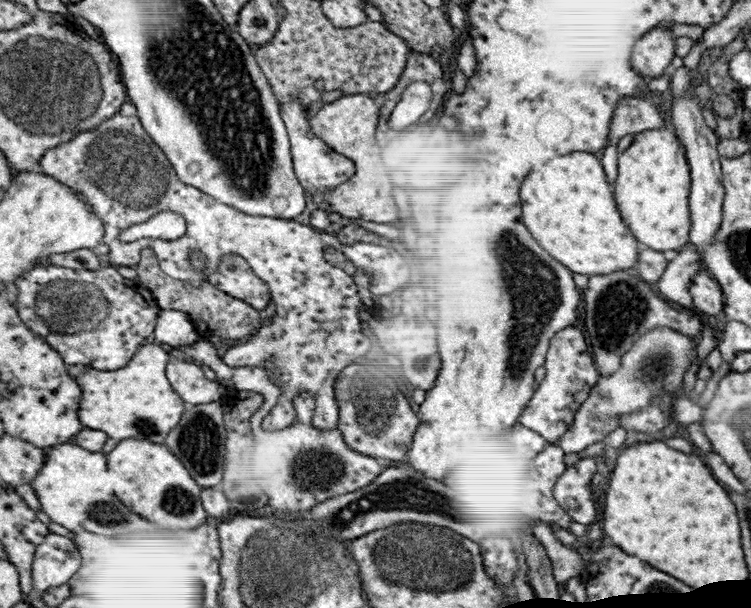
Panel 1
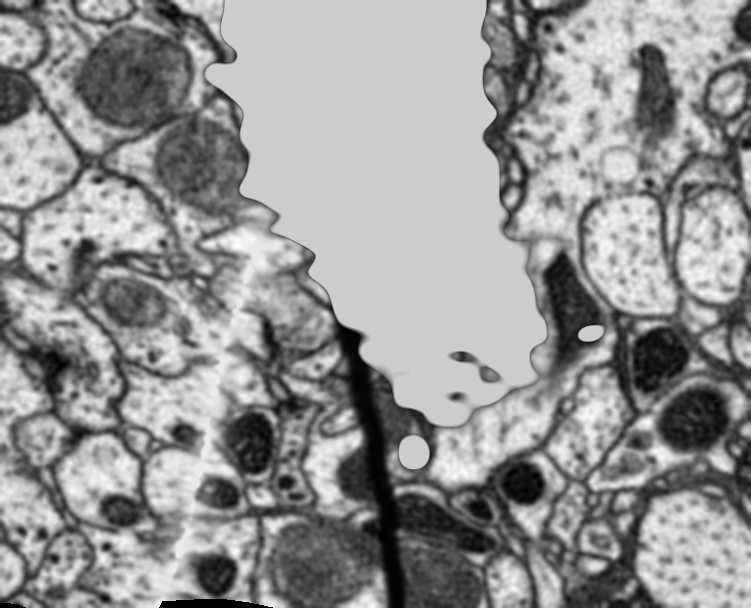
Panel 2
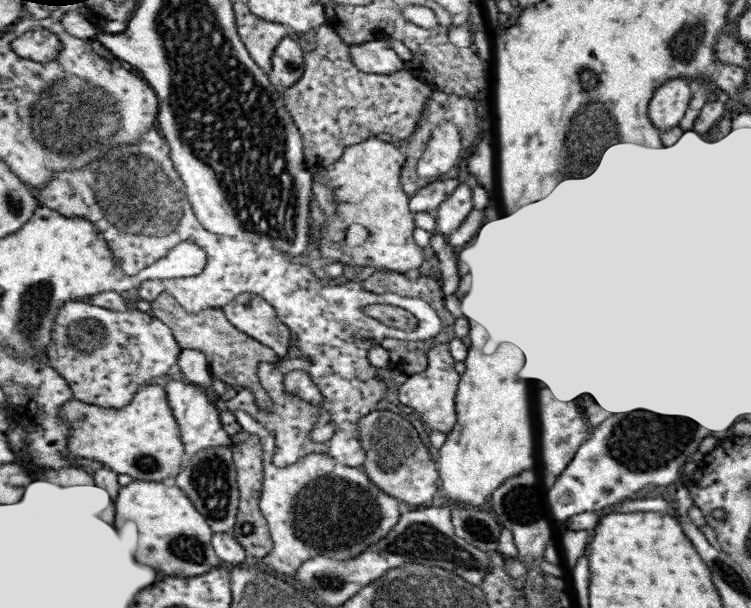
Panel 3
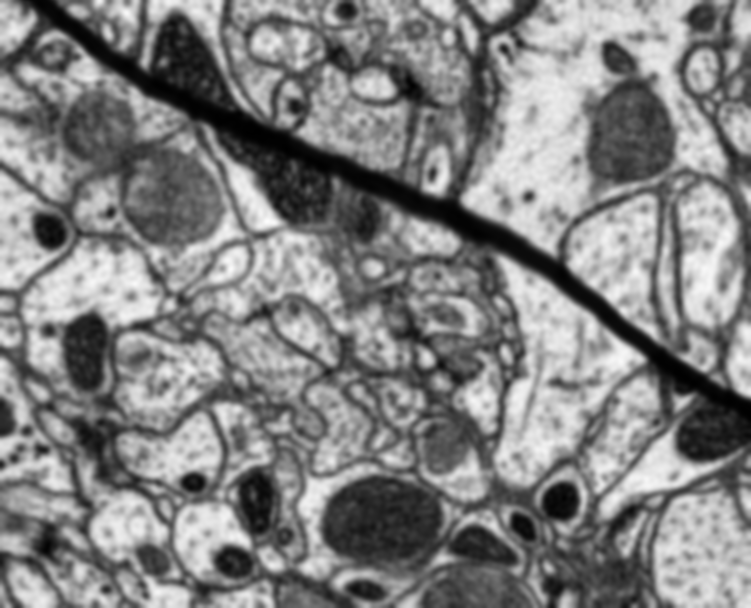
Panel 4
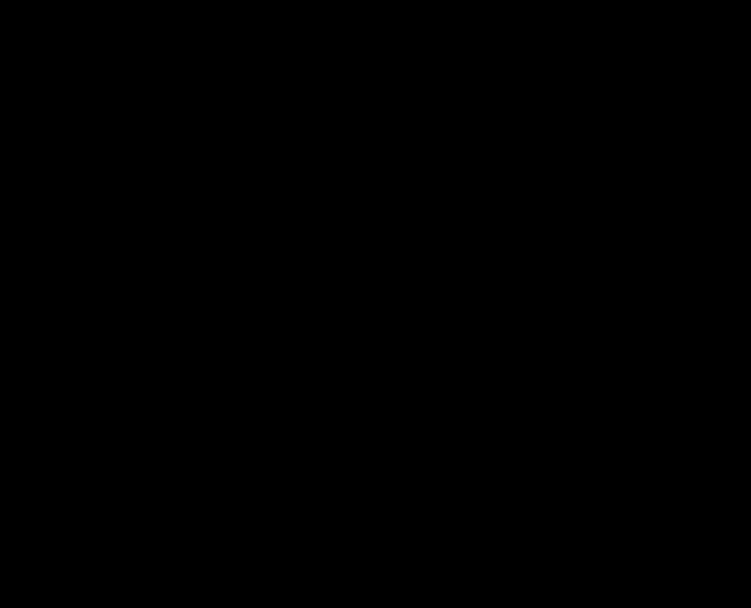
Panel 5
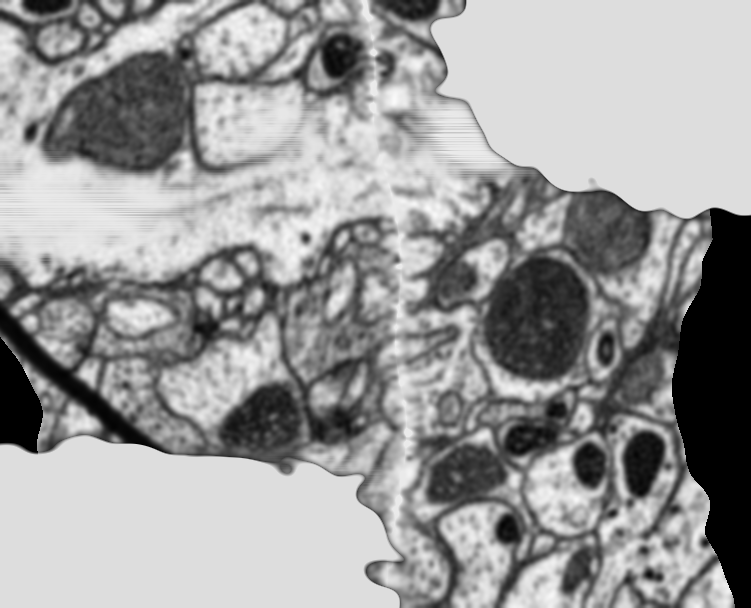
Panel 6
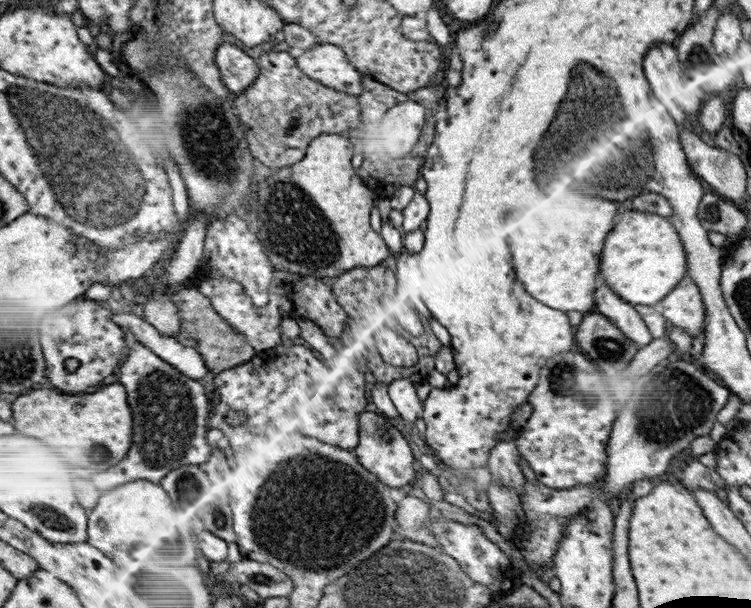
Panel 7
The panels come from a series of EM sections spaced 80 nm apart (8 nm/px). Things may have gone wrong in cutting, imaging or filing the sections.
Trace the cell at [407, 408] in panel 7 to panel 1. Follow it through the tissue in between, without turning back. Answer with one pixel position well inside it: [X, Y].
[414, 340]

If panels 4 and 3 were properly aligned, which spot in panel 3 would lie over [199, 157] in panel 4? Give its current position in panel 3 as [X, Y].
[159, 154]

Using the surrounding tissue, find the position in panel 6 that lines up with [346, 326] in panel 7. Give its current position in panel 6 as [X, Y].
[343, 365]

